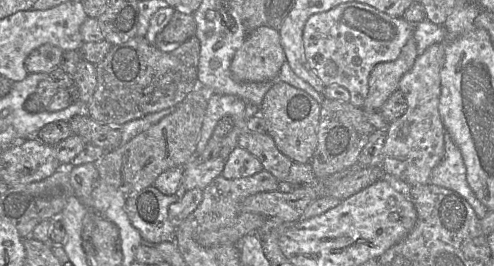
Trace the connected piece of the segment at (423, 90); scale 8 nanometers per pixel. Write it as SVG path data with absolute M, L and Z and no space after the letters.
M446 43L428 47L415 59L412 68L398 84L407 102L407 110L388 124L382 149L381 168L385 175L399 179L410 187L429 183L430 175L444 155L445 129L439 114L440 70L443 66Z

